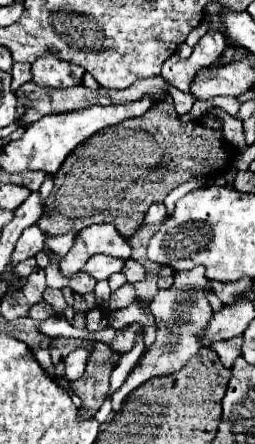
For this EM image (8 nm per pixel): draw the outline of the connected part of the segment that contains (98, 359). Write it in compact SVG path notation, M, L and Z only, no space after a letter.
M97 342L87 362L87 370L83 378L77 382L69 382L71 392L83 400L85 410L79 410L83 418L91 418L105 400L105 394L109 390L109 376L113 370L113 366L109 366L111 364L109 356L111 350L103 342Z

